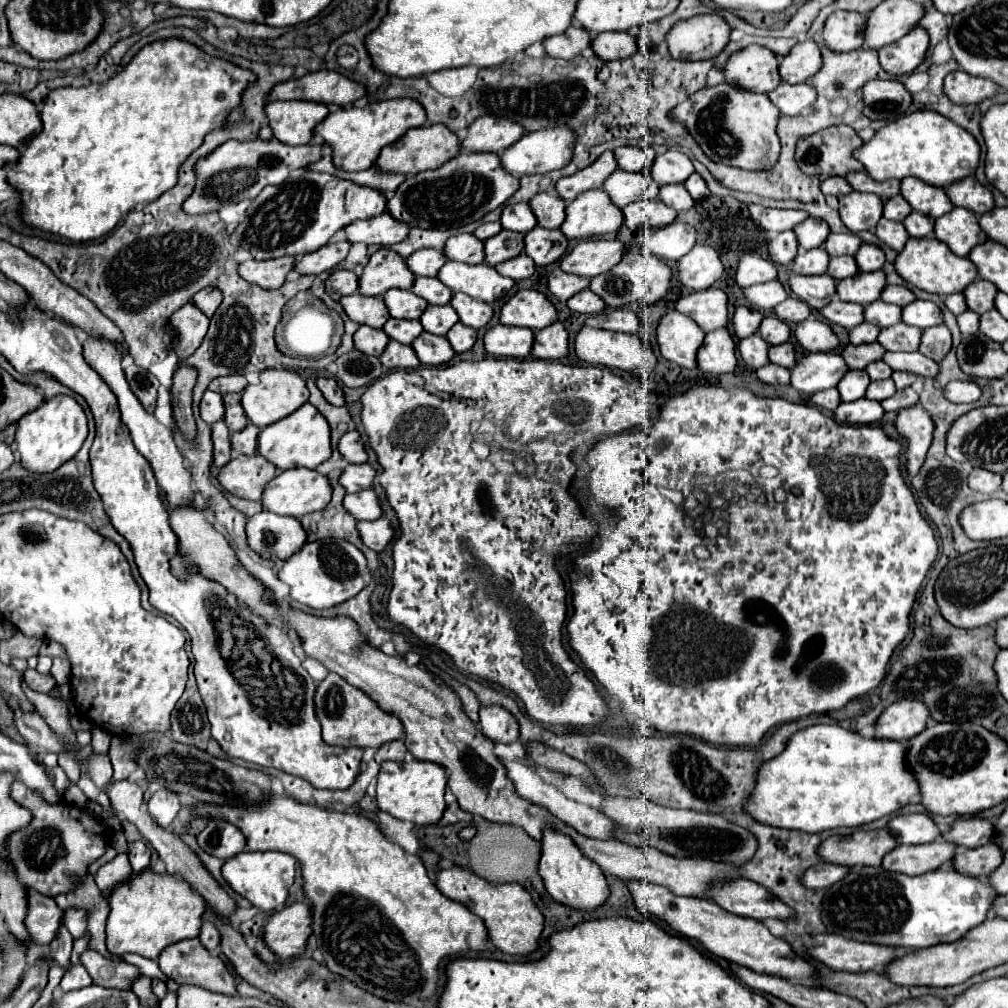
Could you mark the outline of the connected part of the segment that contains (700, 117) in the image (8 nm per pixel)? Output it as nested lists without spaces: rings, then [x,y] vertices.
[[[736,84],[706,86],[688,96],[686,102],[672,110],[672,118],[684,122],[704,154],[720,164],[738,166],[744,170],[770,170],[780,158],[780,138],[776,124],[780,110],[768,100],[766,94],[748,92]]]

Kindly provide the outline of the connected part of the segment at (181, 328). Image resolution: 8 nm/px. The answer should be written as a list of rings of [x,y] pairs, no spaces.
[[[188,302],[182,308],[178,308],[170,320],[172,326],[180,332],[180,340],[172,350],[178,354],[180,360],[186,360],[190,354],[194,354],[194,350],[204,340],[210,318],[204,316],[204,312],[200,312],[194,304]]]

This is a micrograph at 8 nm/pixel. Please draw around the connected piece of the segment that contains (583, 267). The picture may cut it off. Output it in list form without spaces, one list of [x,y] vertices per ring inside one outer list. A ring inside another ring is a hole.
[[[618,238],[582,240],[570,254],[562,258],[560,268],[570,274],[594,278],[616,266],[616,262],[620,262],[624,256],[624,250],[626,246]]]

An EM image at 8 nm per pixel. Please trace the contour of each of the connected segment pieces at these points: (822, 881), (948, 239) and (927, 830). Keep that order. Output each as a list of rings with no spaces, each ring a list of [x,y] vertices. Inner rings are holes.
[[[818,862],[816,866],[808,868],[802,876],[802,884],[806,888],[830,888],[832,884],[840,882],[840,878],[844,878],[850,872],[848,866],[840,866],[840,864],[830,864],[830,862]]]
[[[960,206],[936,220],[934,236],[944,242],[956,256],[968,256],[974,246],[988,240],[974,212]]]
[[[902,814],[888,822],[900,844],[928,844],[940,836],[936,822],[928,814]]]

